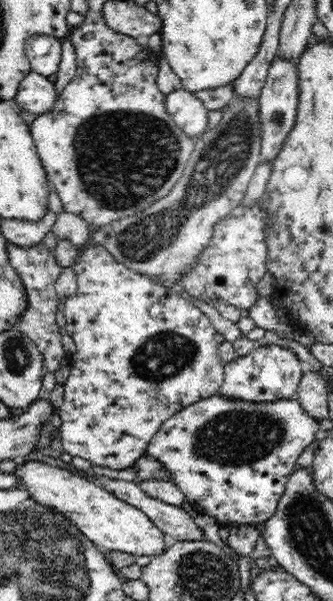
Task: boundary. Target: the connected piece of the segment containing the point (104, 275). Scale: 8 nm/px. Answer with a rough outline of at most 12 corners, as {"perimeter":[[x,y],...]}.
{"perimeter":[[101,244],[72,265],[55,431],[125,469],[217,394],[217,331]]}

